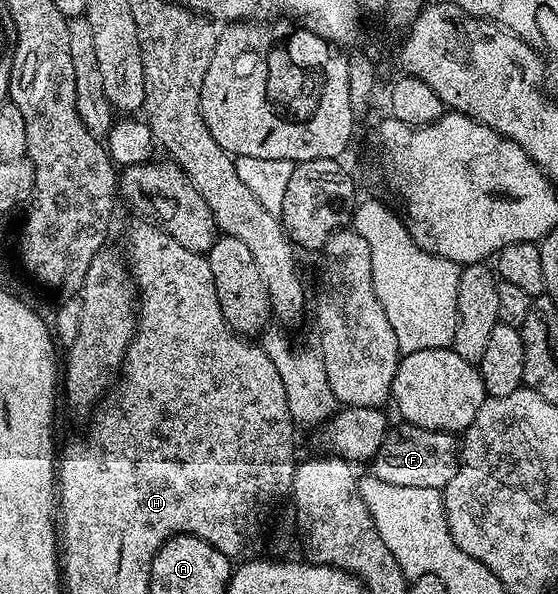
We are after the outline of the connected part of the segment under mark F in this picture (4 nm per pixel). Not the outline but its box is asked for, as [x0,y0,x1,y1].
[373,422,460,489]

